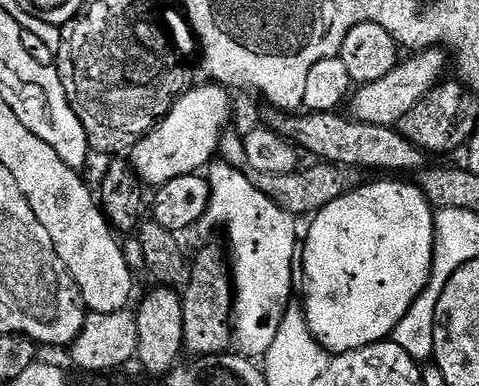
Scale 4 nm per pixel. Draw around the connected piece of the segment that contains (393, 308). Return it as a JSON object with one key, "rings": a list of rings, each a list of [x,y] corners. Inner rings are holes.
{"rings":[[[381,177],[378,183],[365,183],[362,187],[354,186],[345,192],[337,200],[331,201],[324,208],[312,216],[313,224],[309,227],[309,236],[303,239],[303,259],[305,255],[305,320],[311,329],[311,333],[319,341],[319,345],[333,355],[342,355],[355,349],[363,349],[372,343],[384,343],[390,338],[399,325],[399,321],[411,309],[411,305],[419,297],[419,293],[427,285],[431,277],[431,265],[433,264],[433,217],[434,208],[425,199],[420,186],[409,183],[400,183],[397,177]]]}

